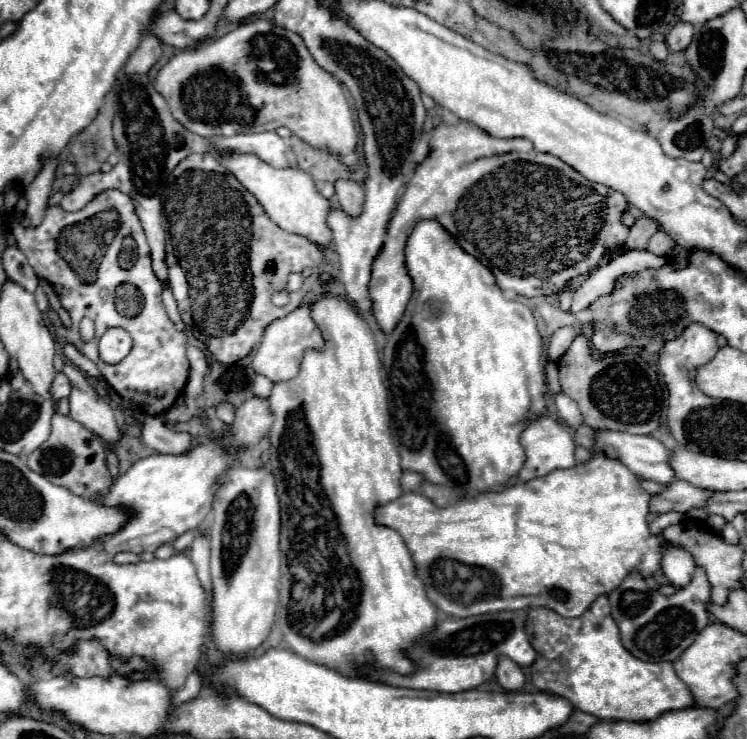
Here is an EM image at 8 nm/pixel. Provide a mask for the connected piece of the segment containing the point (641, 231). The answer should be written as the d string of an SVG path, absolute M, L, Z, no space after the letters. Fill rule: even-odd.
M640 217L636 219L636 223L630 227L630 235L628 235L628 241L626 241L626 247L632 249L632 247L640 247L640 249L646 249L646 217Z

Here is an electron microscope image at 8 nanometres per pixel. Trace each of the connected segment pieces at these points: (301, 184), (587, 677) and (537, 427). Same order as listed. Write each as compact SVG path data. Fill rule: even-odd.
M232 151L232 155L216 155L214 153L214 157L258 199L258 203L264 207L268 217L278 227L282 227L284 231L290 231L290 233L304 235L310 241L318 243L320 247L330 245L332 233L326 225L326 215L330 209L330 203L328 203L328 199L324 199L318 193L312 177L306 171L296 169L296 167L274 169L268 163L264 163L258 155L240 155L240 151Z
M600 595L584 615L576 619L566 619L556 615L554 611L548 611L544 607L532 607L528 609L528 633L532 633L532 645L538 651L538 659L530 667L532 683L546 693L556 693L564 699L568 699L574 709L590 713L598 719L608 721L652 721L660 717L666 711L672 709L686 709L694 705L694 695L688 691L684 681L676 675L672 663L660 661L660 663L646 663L630 655L624 645L620 643L620 631L616 627L616 621L610 613L610 603L606 595Z
M548 415L532 421L524 429L520 441L526 449L526 463L520 471L520 479L524 481L548 475L554 469L568 469L576 465L572 433Z

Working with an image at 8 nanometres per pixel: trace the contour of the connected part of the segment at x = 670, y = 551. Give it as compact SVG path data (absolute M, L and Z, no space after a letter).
M668 547L662 557L662 571L674 587L682 589L692 581L696 565L692 561L692 555L682 547Z

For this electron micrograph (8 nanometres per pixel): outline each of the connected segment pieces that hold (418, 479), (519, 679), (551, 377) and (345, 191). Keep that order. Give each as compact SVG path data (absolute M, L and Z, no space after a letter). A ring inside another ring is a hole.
M404 471L402 479L400 479L400 483L402 483L404 491L412 491L412 489L418 489L422 481L424 481L424 477L422 477L422 475L418 475L418 473L412 473L412 471Z
M500 657L498 669L496 669L496 679L506 691L520 691L526 683L522 669L508 657Z
M548 363L546 365L546 383L548 383L548 391L552 395L560 393L560 381L558 381L558 367L556 367L556 363Z
M336 181L336 201L346 215L360 215L364 207L364 189L354 181Z

